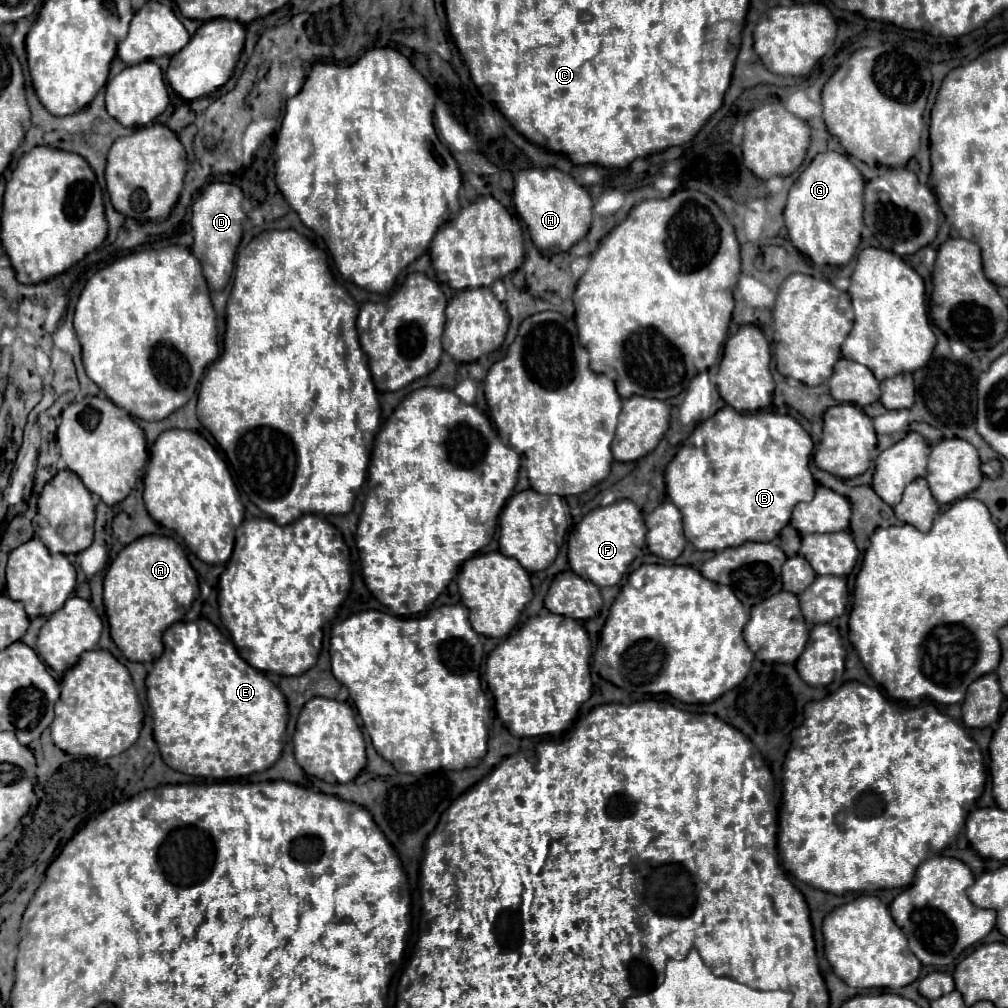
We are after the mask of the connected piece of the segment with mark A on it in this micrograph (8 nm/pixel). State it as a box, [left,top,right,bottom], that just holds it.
[103,536,198,662]

